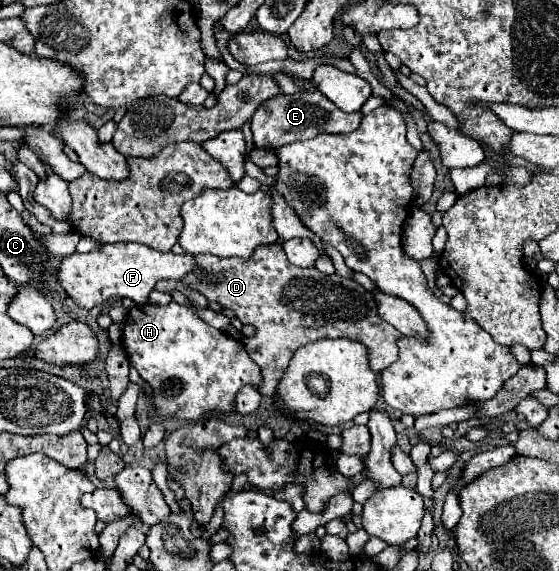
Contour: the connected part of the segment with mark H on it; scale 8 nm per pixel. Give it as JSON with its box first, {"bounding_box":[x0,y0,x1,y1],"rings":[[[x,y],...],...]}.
{"bounding_box":[121,302,263,420],"rings":[[[191,302],[133,306],[123,324],[121,346],[139,376],[151,388],[153,408],[159,416],[201,420],[213,412],[221,416],[233,414],[237,392],[245,384],[251,384],[255,390],[263,384],[263,374],[245,346],[227,332],[209,326]]]}

